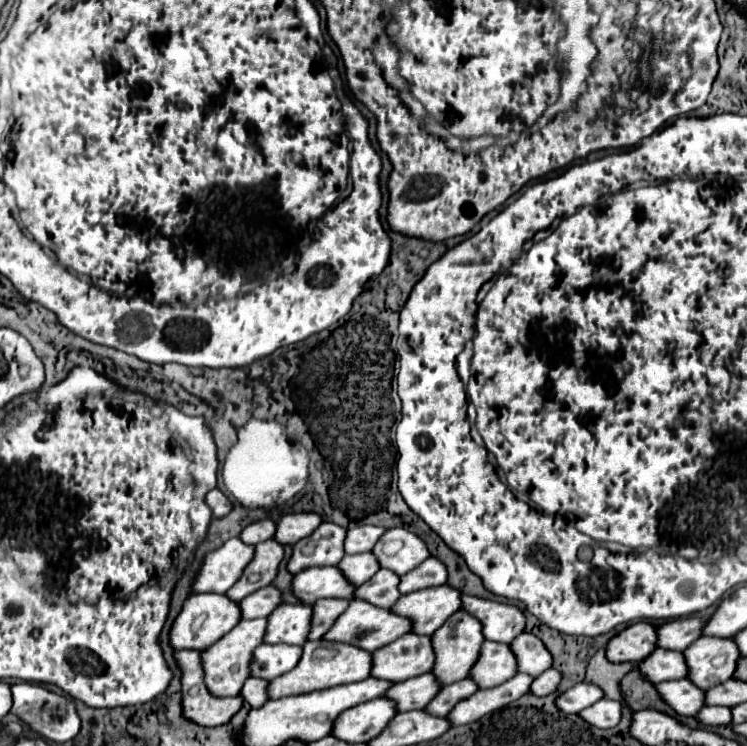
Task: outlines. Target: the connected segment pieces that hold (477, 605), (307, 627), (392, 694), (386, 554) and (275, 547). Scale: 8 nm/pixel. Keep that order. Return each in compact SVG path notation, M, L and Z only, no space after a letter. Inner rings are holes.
M463 596L463 610L477 616L483 624L483 634L487 640L495 642L513 642L523 634L525 614L513 604L485 600L479 596Z
M281 604L273 610L267 624L265 642L269 644L297 644L303 646L307 642L307 634L311 632L311 614L313 608L305 604Z
M427 672L417 678L409 678L405 682L395 684L393 688L387 690L385 696L397 702L399 712L423 710L431 702L431 698L435 698L435 694L439 694L441 688L443 688L443 684L439 684L439 678L435 678L435 674L431 674L431 672Z
M405 528L387 530L383 538L375 544L373 554L377 556L381 568L389 568L399 576L407 574L431 556L427 544L417 534Z
M273 538L257 544L255 558L245 568L241 580L227 592L227 596L233 598L235 602L239 602L245 596L253 594L255 590L269 586L277 578L277 570L279 570L279 564L283 562L283 558L285 558L285 550Z

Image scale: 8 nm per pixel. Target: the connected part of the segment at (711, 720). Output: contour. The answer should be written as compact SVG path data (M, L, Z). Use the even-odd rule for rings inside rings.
M705 706L697 714L699 722L709 724L709 726L719 726L719 724L729 724L731 722L731 708L729 706Z

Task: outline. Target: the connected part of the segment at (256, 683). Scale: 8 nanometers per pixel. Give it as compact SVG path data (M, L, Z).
M249 678L241 690L241 696L253 706L253 708L259 708L263 706L267 700L269 700L269 694L267 694L267 686L269 686L269 680L263 680L263 678Z

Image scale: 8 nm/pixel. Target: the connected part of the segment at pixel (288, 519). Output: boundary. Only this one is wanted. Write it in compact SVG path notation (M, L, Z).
M311 512L283 514L283 518L277 524L275 540L279 540L281 544L295 544L305 536L311 536L321 522L323 522L323 518L319 518L319 514L311 514Z

